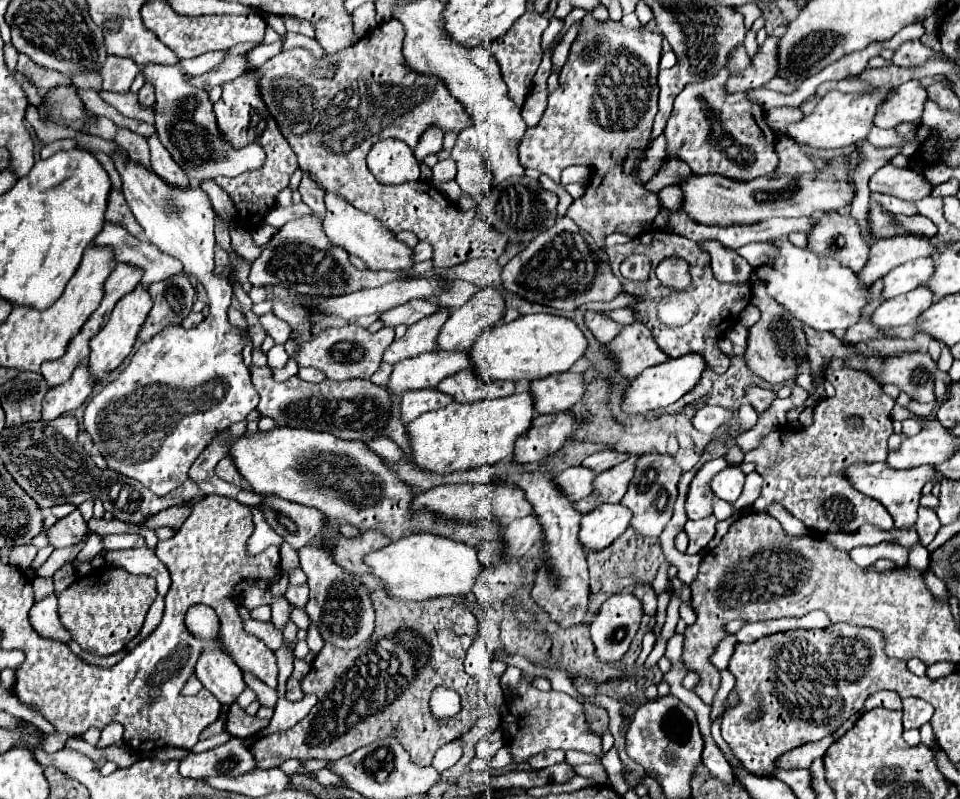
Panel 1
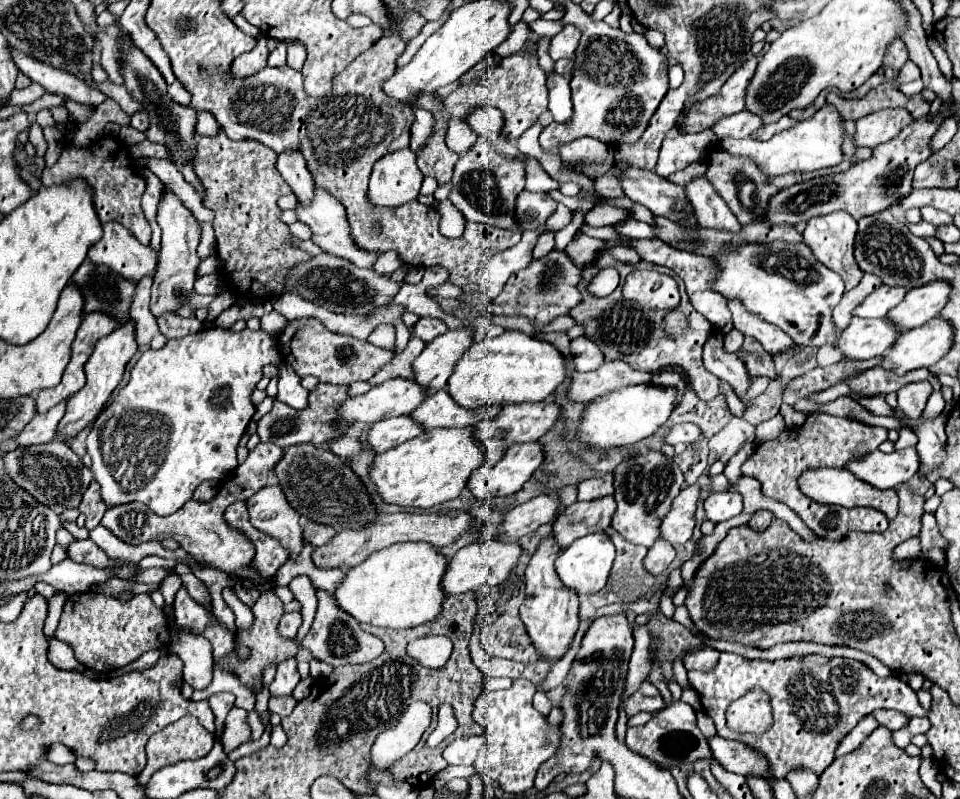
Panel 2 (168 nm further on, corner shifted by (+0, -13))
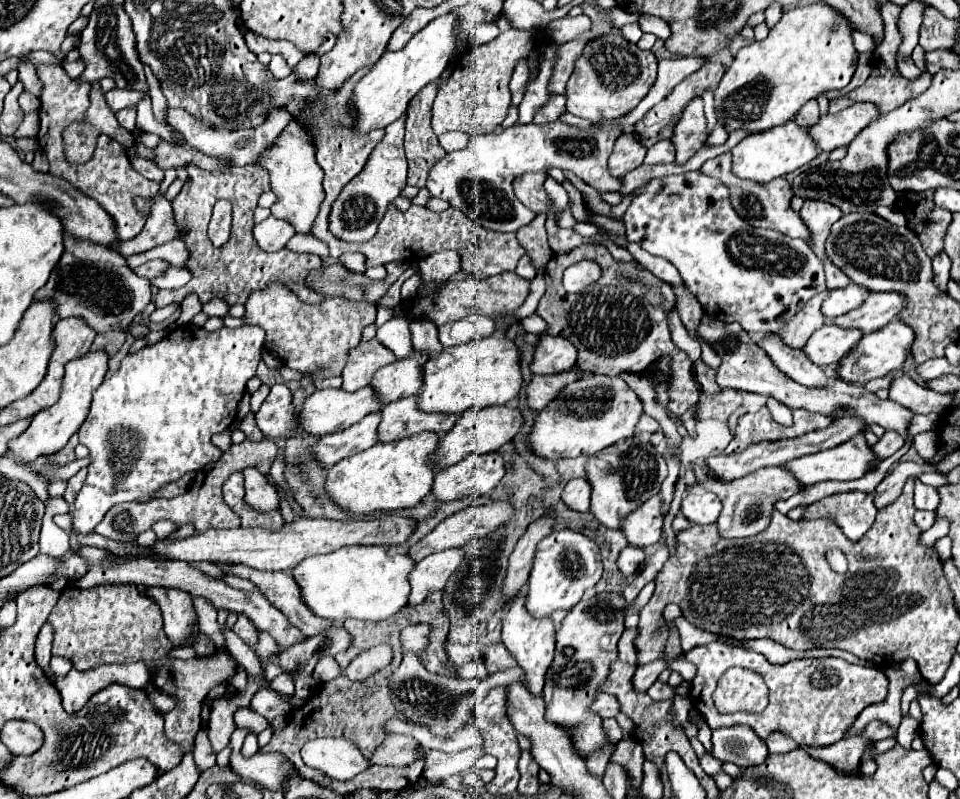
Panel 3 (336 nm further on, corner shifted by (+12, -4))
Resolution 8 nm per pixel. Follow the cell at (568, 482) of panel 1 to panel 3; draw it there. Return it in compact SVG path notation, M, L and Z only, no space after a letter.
M488 503L484 507L468 507L468 509L462 509L450 517L446 517L432 533L428 533L424 539L420 539L416 545L410 547L410 557L414 561L420 561L424 557L428 557L430 553L436 553L436 551L444 551L444 549L450 549L450 547L464 547L470 539L480 539L480 537L486 537L490 531L494 531L496 527L500 527L502 523L510 521L514 517L514 507L510 507L510 503Z

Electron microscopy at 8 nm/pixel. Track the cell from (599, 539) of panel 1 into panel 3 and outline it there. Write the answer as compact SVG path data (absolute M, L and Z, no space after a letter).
M570 529L552 531L544 537L534 555L534 565L526 583L526 609L532 617L552 617L556 611L572 609L602 577L600 551L586 535Z

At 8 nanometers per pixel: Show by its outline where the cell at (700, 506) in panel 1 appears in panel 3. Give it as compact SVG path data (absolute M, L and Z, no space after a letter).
M660 495L650 497L636 511L632 511L620 521L620 531L624 533L628 545L644 549L660 541L664 525L664 519L660 515L660 505L662 505Z

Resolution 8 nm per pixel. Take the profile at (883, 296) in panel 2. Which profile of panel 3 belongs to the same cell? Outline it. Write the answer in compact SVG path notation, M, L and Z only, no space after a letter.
M852 283L852 287L846 287L846 289L836 289L824 299L822 315L838 317L838 315L858 307L858 303L862 303L862 299L866 299L866 295L868 293L864 291L864 287L858 287L856 283Z

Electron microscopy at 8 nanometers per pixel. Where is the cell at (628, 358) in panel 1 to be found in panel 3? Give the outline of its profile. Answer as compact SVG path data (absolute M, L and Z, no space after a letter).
M570 369L570 371L566 371L562 375L554 375L554 377L552 375L548 375L548 377L546 375L542 375L542 377L534 375L524 389L528 409L540 411L542 407L546 407L546 403L550 403L550 399L554 399L554 395L558 395L558 391L562 391L562 387L566 383L570 383L572 379L578 379L582 375L586 375L586 373L576 371L576 369Z

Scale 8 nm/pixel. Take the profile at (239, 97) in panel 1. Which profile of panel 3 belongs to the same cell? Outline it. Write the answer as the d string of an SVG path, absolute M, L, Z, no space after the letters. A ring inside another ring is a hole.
M186 165L188 171L188 181L184 183L180 195L172 201L172 211L174 211L174 221L180 231L180 239L186 243L186 249L190 253L190 259L186 261L186 269L192 273L192 279L172 291L158 291L156 293L156 307L164 307L170 303L182 303L188 293L196 293L202 303L220 297L228 305L244 303L250 295L250 291L256 291L258 287L264 287L270 281L282 281L286 283L304 303L322 303L324 295L310 289L306 285L306 277L310 271L322 267L322 259L316 255L298 255L292 251L276 251L276 253L266 253L258 247L258 243L252 237L252 227L254 227L254 209L258 207L258 197L264 191L270 191L270 177L262 167L246 165L246 167L230 167L226 171L202 171L194 165ZM218 199L228 199L234 209L234 221L232 221L232 239L216 249L208 235L208 221L212 215L212 207Z

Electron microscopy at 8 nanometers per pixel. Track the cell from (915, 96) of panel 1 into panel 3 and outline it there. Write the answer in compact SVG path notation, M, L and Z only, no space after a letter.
M856 103L834 115L822 115L816 125L808 127L808 135L814 139L820 151L834 151L836 147L848 147L852 139L874 119L878 109L872 103Z

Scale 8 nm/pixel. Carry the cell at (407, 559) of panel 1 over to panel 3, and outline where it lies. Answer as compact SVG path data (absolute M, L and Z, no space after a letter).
M342 547L328 555L306 557L292 569L304 605L322 619L342 623L348 617L382 621L408 603L408 573L414 561L408 555L386 555L388 547Z

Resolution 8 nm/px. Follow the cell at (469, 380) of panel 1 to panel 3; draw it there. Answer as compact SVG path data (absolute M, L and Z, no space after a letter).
M406 397L382 409L382 421L378 425L378 443L392 443L424 431L444 435L458 419L456 415L422 415L422 411L416 409L416 403L418 401L414 397Z

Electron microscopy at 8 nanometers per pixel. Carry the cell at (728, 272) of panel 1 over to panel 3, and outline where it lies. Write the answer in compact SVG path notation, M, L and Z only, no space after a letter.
M760 339L758 345L762 349L766 349L770 359L774 361L774 365L782 373L786 373L790 379L794 379L796 383L802 383L804 387L830 387L834 383L832 379L828 379L824 375L824 371L820 367L810 365L806 355L802 355L800 349L790 351L790 347L782 347L782 343L778 343L778 339L766 339L766 343L762 343L762 339Z

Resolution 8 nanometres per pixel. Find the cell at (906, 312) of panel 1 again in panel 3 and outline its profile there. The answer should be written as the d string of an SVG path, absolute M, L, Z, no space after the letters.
M824 325L806 341L802 351L814 365L826 367L838 363L838 359L842 359L842 355L846 355L860 337L862 331L838 331L838 327Z

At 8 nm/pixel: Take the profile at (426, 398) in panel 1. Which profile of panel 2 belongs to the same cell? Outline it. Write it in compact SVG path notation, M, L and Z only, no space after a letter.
M396 416L396 418L386 418L386 420L376 422L370 430L368 442L378 454L382 454L402 444L404 440L420 436L422 432L424 432L422 424L414 420L412 416Z

